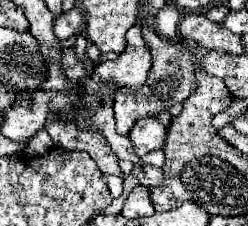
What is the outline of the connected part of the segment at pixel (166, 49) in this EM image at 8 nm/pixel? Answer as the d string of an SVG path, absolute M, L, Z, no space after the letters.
M142 25L142 37L152 53L152 69L146 79L146 83L136 89L136 93L116 93L114 101L114 119L116 119L116 131L120 135L128 135L134 123L142 117L156 117L162 111L168 111L176 103L184 103L188 95L196 89L196 67L194 67L194 55L192 49L186 43L172 43L164 37L160 37L152 25Z

